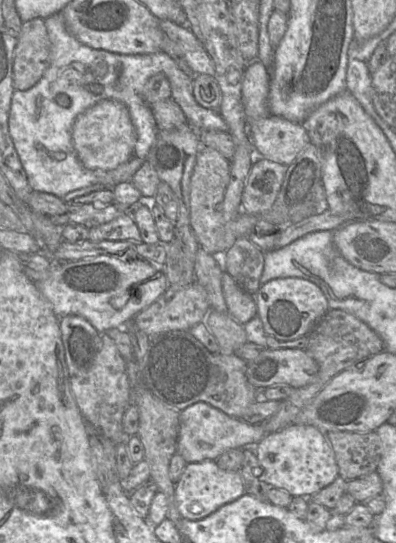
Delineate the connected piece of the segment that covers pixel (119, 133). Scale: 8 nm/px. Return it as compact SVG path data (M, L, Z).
M103 100L80 114L72 127L72 141L80 163L89 170L113 170L134 156L136 131L127 107Z

